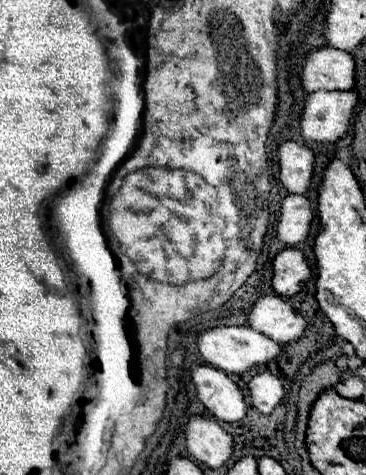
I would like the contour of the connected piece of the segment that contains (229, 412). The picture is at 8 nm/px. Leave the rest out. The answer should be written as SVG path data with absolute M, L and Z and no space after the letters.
M202 364L192 370L200 402L222 422L240 422L246 416L244 390L222 370Z

